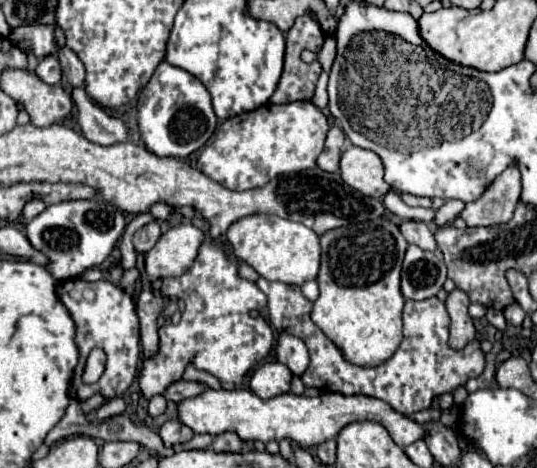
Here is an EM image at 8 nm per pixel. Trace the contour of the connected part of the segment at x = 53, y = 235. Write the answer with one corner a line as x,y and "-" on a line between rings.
71,200
47,206
37,218
27,224
27,238
33,248
49,258
45,266
55,280
75,278
85,270
99,266
113,252
117,238
125,228
123,212
105,200

